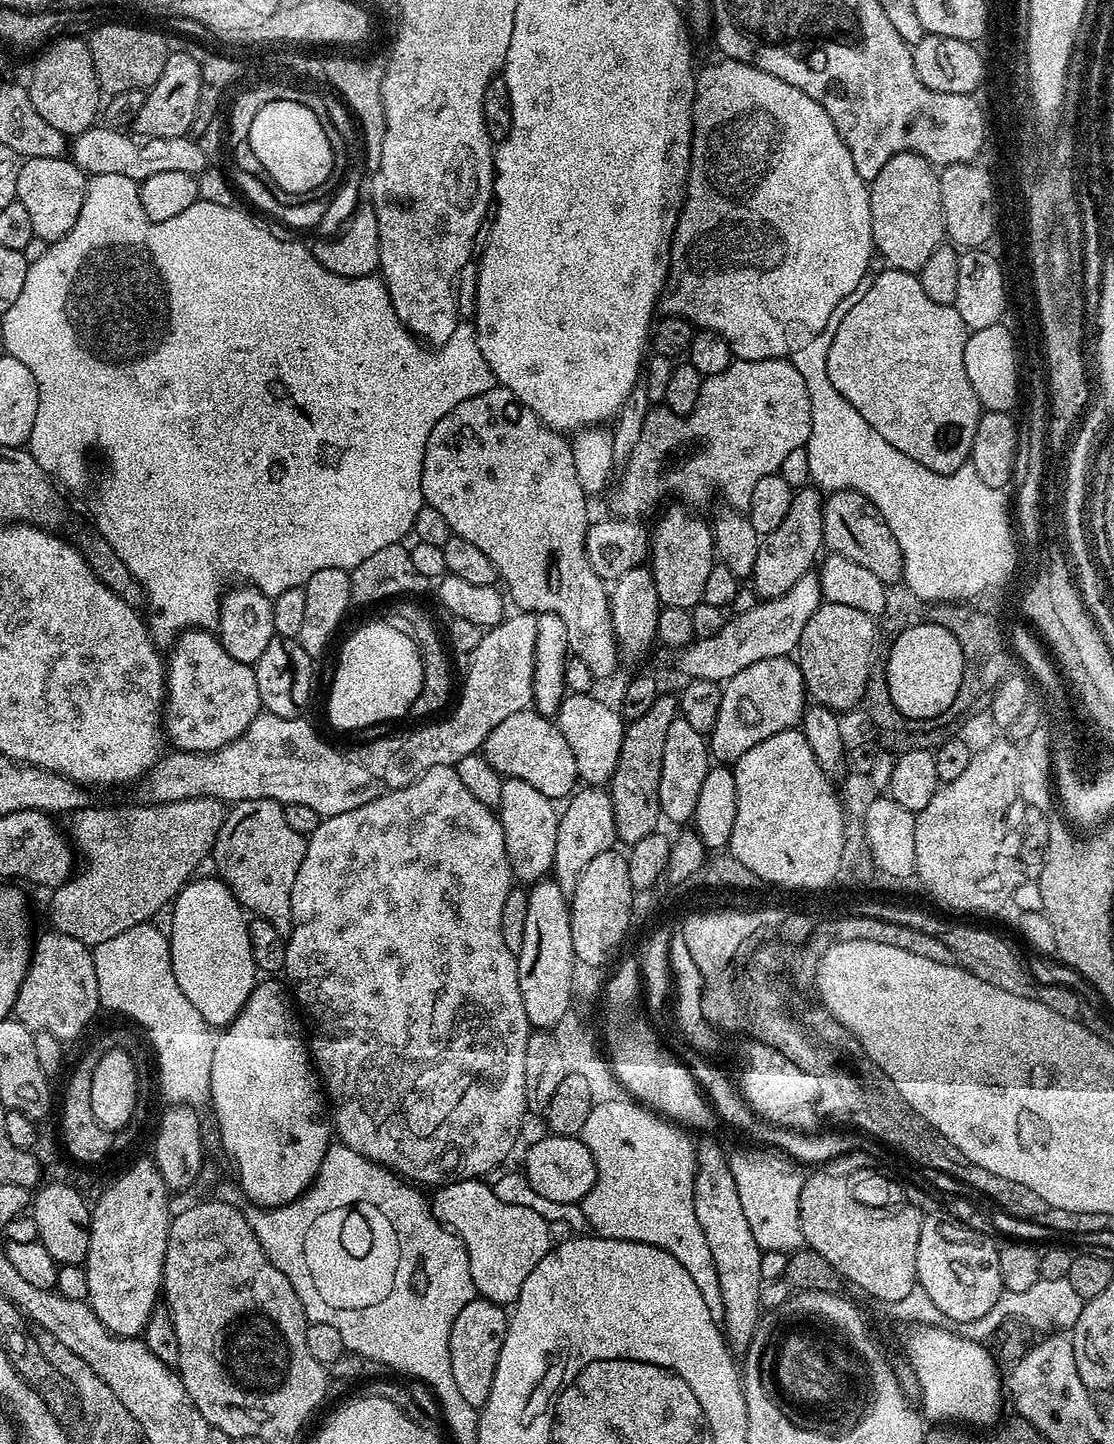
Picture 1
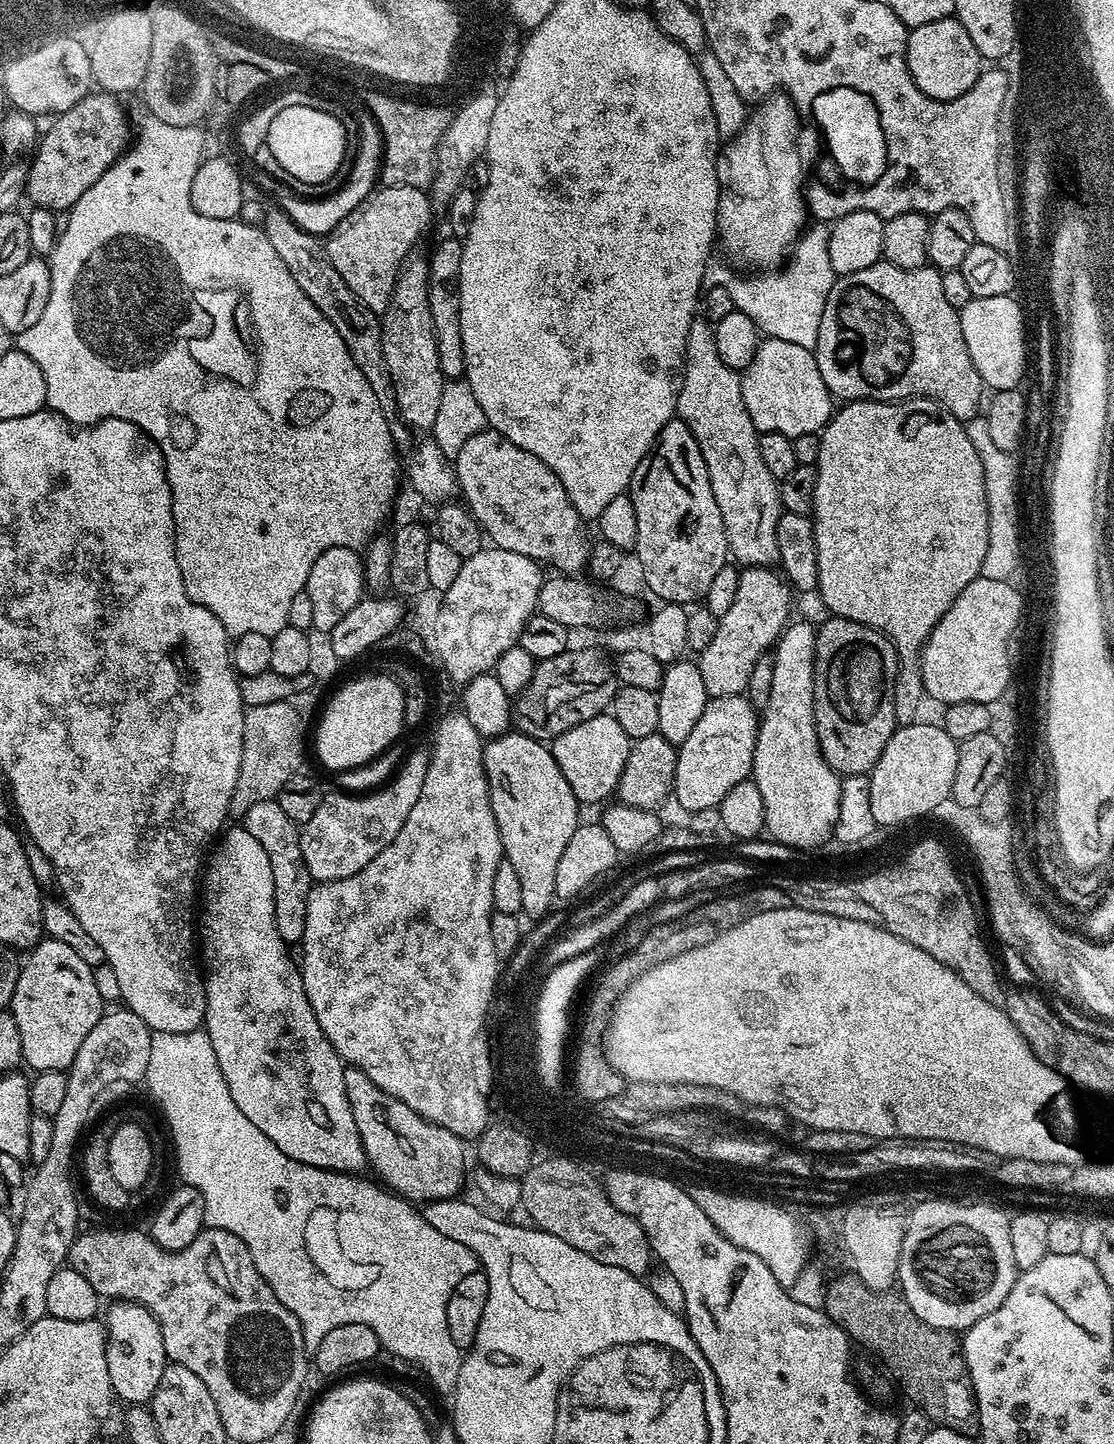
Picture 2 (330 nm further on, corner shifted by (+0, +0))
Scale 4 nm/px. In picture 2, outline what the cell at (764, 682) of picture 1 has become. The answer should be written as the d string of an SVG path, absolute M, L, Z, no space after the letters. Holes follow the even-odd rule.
M747 695L709 699L706 710L702 710L702 718L698 718L694 730L690 730L686 742L678 745L676 753L676 773L672 779L672 790L674 800L685 808L685 813L710 807L719 808L722 798L726 798L726 794L730 794L730 790L734 790L738 782L751 777L757 727L758 712L748 701Z

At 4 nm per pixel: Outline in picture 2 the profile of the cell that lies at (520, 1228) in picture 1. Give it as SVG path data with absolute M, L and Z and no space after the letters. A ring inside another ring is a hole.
M345 1067L344 1081L350 1114L354 1114L354 1122L358 1122L358 1134L368 1159L367 1167L376 1171L375 1179L385 1189L409 1202L450 1200L461 1195L465 1144L461 1137L422 1118L422 1114L410 1110L406 1102L398 1102L398 1098L374 1086L362 1070Z

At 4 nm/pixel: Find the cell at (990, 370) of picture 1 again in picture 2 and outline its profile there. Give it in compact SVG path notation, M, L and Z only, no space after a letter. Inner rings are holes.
M1015 295L994 298L975 297L966 307L959 309L962 338L970 350L970 362L978 370L980 379L989 389L1001 392L1017 387L1024 376L1024 359L1029 359L1030 348L1024 336L1025 313Z

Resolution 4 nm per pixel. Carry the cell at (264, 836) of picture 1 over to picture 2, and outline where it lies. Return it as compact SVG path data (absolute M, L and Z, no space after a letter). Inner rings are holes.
M275 799L250 806L250 810L246 810L242 818L242 826L250 830L250 835L262 845L262 850L266 850L266 859L270 861L270 874L274 874L274 926L278 926L278 938L282 938L289 946L299 945L304 939L306 930L306 898L310 898L310 890L314 883L310 870L303 861L300 845L301 829L282 811L282 806L278 806Z

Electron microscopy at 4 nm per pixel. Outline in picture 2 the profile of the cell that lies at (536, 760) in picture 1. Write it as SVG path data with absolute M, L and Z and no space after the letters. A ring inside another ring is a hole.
M603 714L558 734L551 739L550 747L554 754L554 762L558 762L558 770L562 770L566 782L570 782L577 801L581 805L603 805L609 799L607 796L611 797L615 793L622 778L632 740L626 734L626 730L618 726L611 714Z

